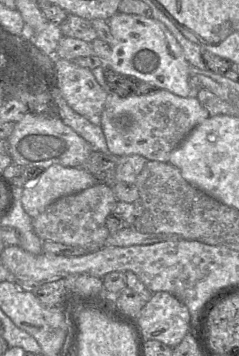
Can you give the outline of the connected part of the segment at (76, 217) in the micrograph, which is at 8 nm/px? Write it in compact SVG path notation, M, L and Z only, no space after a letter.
M97 183L81 192L63 196L50 204L41 214L32 219L33 230L43 241L52 241L84 248L94 252L105 246L109 236L106 217L113 212L118 200L112 187Z

